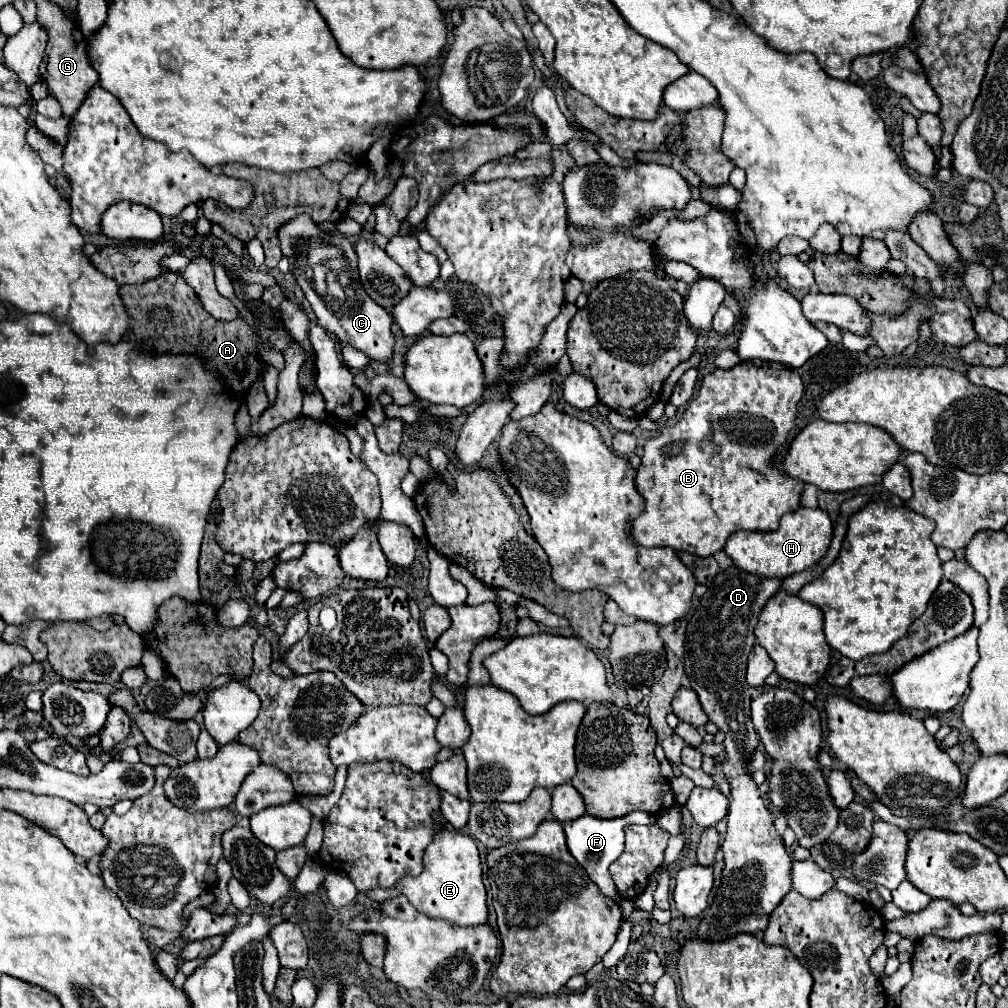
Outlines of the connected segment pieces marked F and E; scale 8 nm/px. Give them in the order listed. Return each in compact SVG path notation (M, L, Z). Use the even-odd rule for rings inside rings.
M634 811L622 818L601 819L594 816L580 816L572 822L564 824L564 832L566 832L566 842L568 842L568 850L570 854L578 860L578 864L586 870L586 874L590 876L590 880L598 886L598 890L608 896L614 898L616 902L622 900L622 896L618 896L618 890L608 874L608 868L614 860L618 860L618 856L624 852L624 826L630 824L650 825L656 822L656 815L644 811Z
M442 828L424 850L424 870L418 876L404 876L391 888L375 888L365 893L368 898L382 903L389 898L406 894L410 904L430 918L444 918L460 926L484 924L488 918L486 888L482 884L482 864L476 842L460 830Z

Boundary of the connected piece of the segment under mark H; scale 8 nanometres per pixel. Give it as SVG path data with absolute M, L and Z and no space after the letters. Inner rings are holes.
M800 506L798 510L784 514L780 520L780 528L774 532L746 532L746 530L734 532L728 538L724 552L744 572L786 578L814 566L826 554L830 540L832 540L830 516L820 508Z

